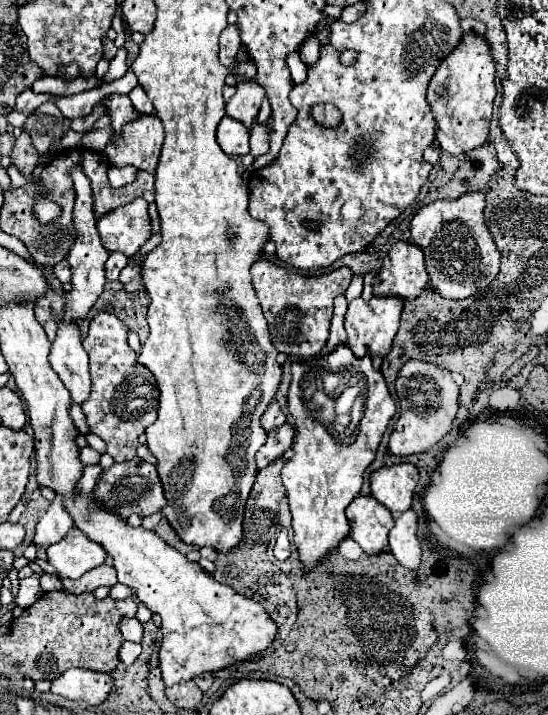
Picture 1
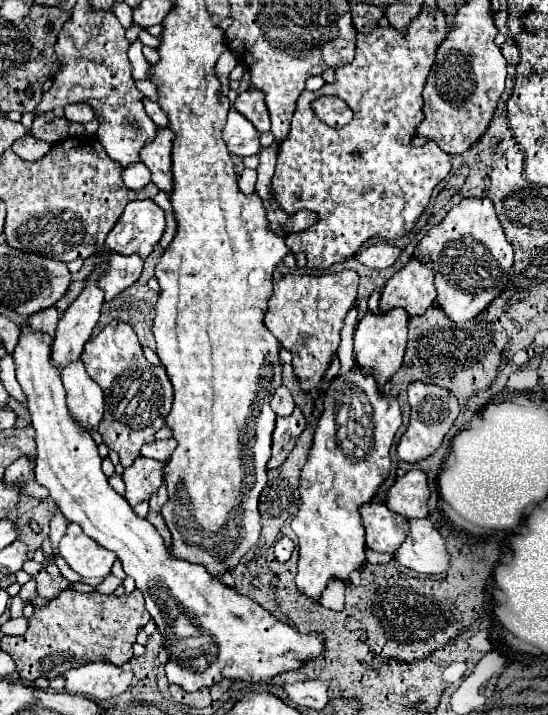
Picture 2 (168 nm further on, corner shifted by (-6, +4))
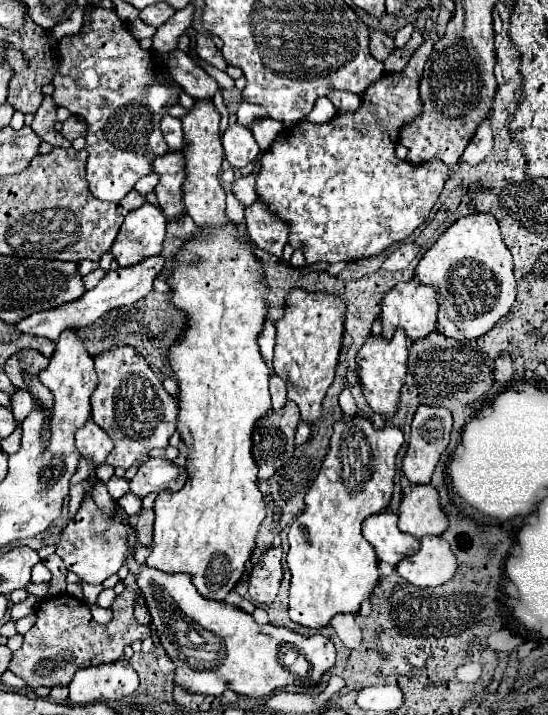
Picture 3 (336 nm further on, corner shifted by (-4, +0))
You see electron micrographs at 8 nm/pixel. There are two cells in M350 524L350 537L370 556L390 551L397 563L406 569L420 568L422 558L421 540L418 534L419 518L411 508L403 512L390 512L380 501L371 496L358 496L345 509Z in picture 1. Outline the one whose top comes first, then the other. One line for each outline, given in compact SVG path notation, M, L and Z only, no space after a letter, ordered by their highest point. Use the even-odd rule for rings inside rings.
M358 496L345 509L350 524L350 537L370 556L387 552L389 533L394 528L392 514L380 501L371 496Z
M412 508L391 514L394 528L389 533L388 550L402 567L416 570L420 568L423 554L418 534L419 518Z

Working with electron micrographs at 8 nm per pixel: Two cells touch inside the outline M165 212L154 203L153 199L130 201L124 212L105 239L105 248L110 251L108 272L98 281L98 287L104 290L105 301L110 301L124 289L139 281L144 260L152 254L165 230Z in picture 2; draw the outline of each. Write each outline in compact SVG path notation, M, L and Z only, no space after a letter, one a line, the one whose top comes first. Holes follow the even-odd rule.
M153 199L130 201L105 239L105 248L121 255L136 254L145 260L165 230L165 212Z
M110 252L108 272L98 281L98 287L104 290L105 301L110 301L124 289L139 281L144 260L139 255L121 255Z

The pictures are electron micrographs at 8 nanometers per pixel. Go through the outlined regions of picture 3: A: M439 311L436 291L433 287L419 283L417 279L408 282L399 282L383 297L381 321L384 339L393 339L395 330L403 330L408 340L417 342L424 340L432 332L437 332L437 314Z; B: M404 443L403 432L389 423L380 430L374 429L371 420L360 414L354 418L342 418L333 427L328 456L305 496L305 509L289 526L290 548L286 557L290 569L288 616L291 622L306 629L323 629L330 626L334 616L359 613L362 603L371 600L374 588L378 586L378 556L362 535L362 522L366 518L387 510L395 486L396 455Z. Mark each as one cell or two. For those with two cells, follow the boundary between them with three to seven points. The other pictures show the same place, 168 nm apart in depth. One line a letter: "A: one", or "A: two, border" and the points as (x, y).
A: one
B: one

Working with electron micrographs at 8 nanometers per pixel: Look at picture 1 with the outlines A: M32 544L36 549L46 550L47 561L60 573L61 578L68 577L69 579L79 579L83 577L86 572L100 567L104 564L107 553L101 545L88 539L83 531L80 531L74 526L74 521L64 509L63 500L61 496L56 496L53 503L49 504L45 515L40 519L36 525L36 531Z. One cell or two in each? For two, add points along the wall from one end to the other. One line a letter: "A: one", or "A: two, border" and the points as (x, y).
A: two, border (73, 525), (60, 539), (46, 550)

